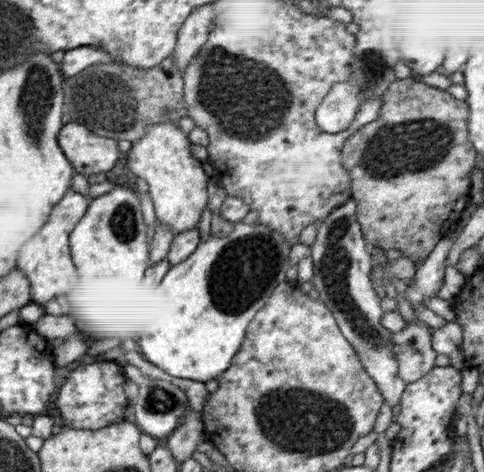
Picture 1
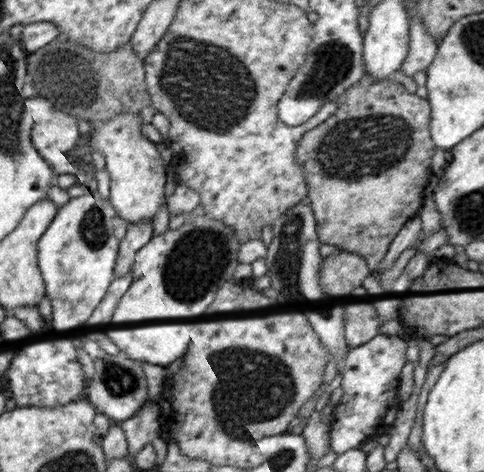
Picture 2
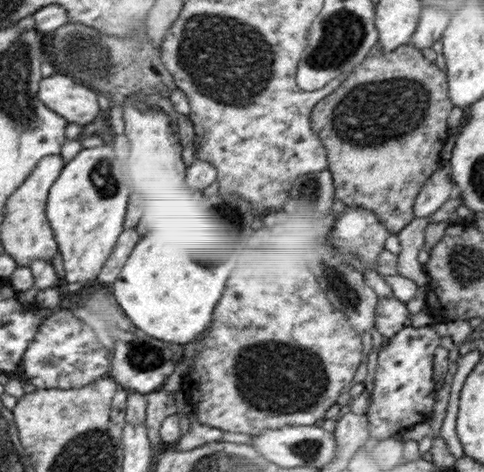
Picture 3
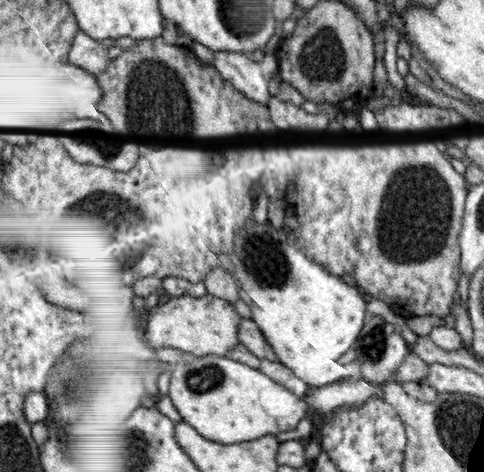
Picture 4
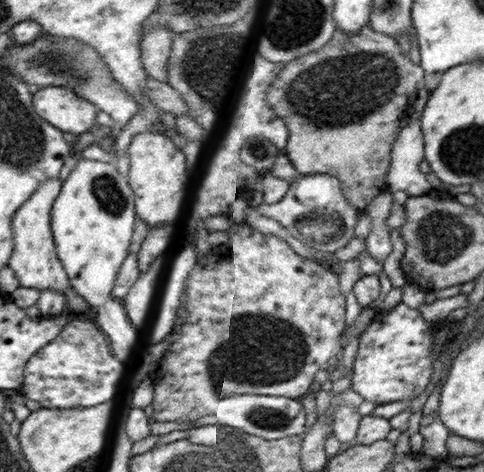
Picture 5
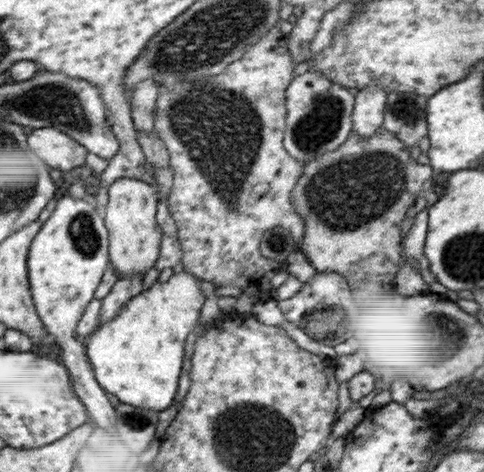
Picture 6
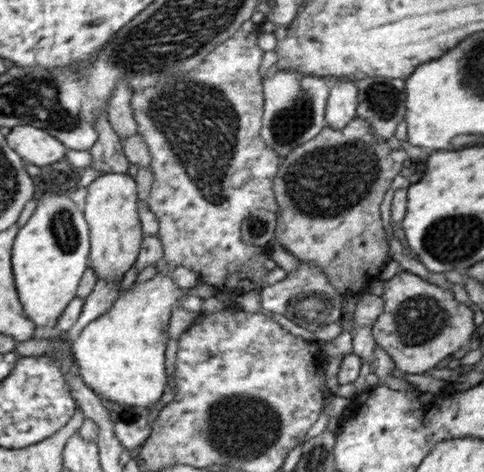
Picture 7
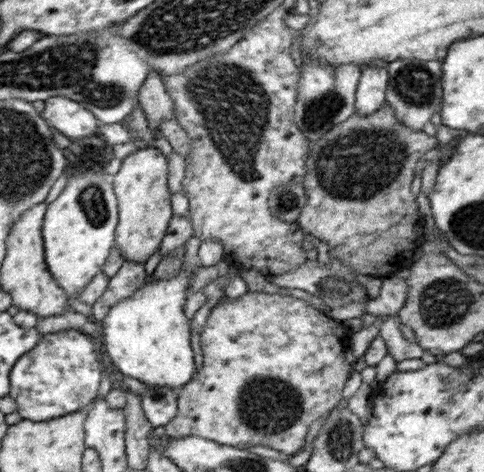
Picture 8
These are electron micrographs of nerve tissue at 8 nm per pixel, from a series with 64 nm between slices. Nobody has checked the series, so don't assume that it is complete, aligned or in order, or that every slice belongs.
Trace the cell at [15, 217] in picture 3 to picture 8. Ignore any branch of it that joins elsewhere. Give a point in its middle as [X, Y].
[33, 289]

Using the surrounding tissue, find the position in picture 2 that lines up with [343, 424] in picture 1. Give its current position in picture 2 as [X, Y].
[285, 389]

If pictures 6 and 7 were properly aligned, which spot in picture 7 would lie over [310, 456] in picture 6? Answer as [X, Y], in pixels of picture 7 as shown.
[299, 443]

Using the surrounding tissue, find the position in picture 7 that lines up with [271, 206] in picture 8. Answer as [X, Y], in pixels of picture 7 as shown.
[242, 227]

